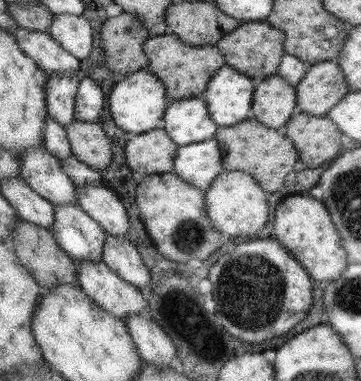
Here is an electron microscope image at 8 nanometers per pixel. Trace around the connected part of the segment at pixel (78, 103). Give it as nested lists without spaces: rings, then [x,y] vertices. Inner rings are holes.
[[[82,77],[73,98],[74,120],[96,124],[104,105],[104,92],[96,85],[96,82]]]

